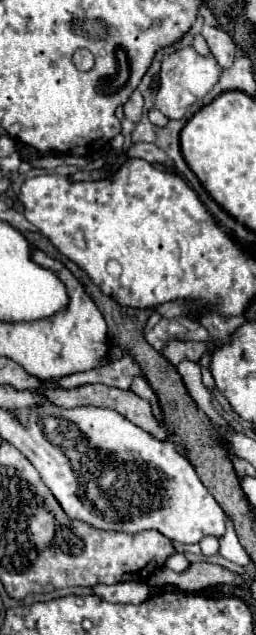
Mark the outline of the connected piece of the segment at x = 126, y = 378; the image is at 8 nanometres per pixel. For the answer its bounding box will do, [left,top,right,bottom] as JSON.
[56,354,142,390]

